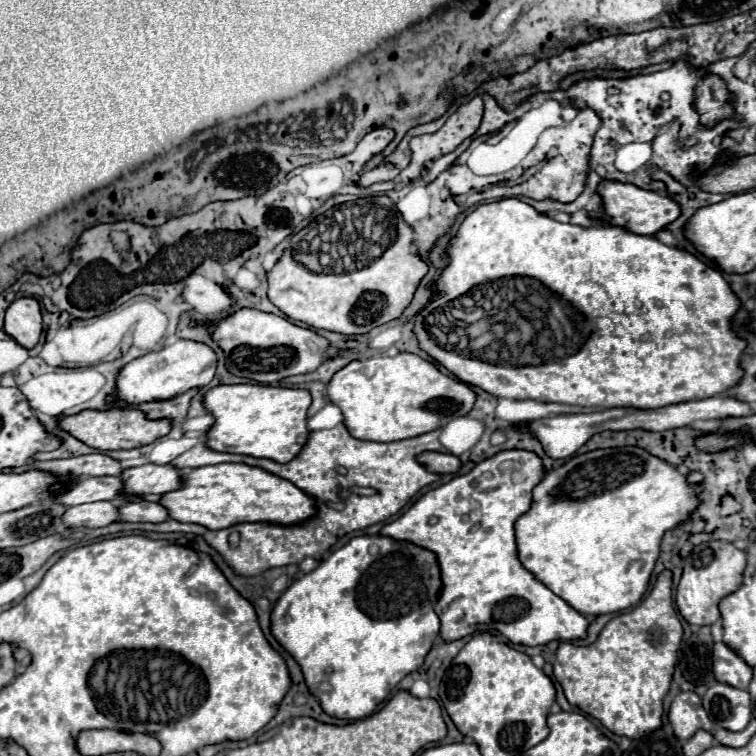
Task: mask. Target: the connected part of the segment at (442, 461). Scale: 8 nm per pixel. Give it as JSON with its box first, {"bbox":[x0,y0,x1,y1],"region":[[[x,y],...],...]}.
{"bbox":[418,453,462,475],"region":[[[422,453],[418,457],[418,461],[432,473],[438,475],[446,475],[446,473],[458,473],[462,467],[462,461],[456,455],[448,455],[448,453]]]}

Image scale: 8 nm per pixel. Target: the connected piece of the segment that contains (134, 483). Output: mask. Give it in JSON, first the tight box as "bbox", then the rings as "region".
{"bbox":[124,465,182,495],"region":[[[140,465],[132,469],[124,469],[124,491],[134,495],[148,493],[168,493],[180,489],[182,471],[174,465]]]}

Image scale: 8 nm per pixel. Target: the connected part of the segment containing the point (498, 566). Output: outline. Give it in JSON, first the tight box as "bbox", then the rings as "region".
{"bbox":[380,449,586,645],"region":[[[522,449],[500,451],[498,455],[478,463],[470,473],[458,475],[450,483],[428,491],[404,515],[382,527],[380,535],[414,543],[436,555],[442,579],[436,615],[440,619],[440,637],[446,643],[474,635],[476,631],[498,631],[514,645],[546,645],[550,641],[574,641],[586,635],[586,617],[536,581],[516,557],[514,521],[528,511],[532,487],[542,479],[542,475],[544,469],[536,453]]]}

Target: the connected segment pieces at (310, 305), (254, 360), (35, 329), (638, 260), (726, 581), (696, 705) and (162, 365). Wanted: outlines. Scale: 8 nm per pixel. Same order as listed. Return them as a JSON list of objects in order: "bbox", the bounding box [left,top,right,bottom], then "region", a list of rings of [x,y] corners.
[{"bbox":[268,195,428,335],"region":[[[386,195],[354,197],[340,203],[322,215],[316,215],[308,227],[292,235],[290,249],[268,273],[268,297],[290,319],[304,321],[314,329],[328,329],[336,333],[366,335],[374,327],[398,319],[412,303],[420,281],[428,273],[428,263],[410,251],[412,227],[396,211],[396,205]]]},{"bbox":[212,309,348,385],"region":[[[240,309],[232,317],[218,321],[212,337],[224,349],[226,367],[230,373],[244,379],[252,379],[256,383],[266,383],[266,385],[276,383],[284,377],[312,373],[326,359],[334,359],[348,353],[338,349],[334,355],[328,355],[328,349],[330,349],[328,339],[320,337],[314,329],[298,327],[284,317],[262,313],[256,309]]]},{"bbox":[4,299,42,349],"region":[[[36,299],[14,301],[6,311],[4,331],[24,349],[34,349],[42,335],[42,311]]]},{"bbox":[416,197,748,409],"region":[[[510,197],[488,205],[476,207],[466,215],[458,233],[450,239],[448,247],[450,263],[444,267],[440,279],[434,283],[438,291],[444,291],[444,299],[434,299],[416,315],[416,335],[420,347],[440,361],[450,373],[454,373],[462,383],[480,387],[494,397],[502,399],[534,399],[534,401],[556,401],[566,405],[576,405],[582,409],[596,407],[636,407],[636,409],[656,409],[672,403],[686,403],[696,399],[708,399],[738,387],[744,377],[740,367],[742,355],[748,347],[746,339],[738,337],[732,327],[734,315],[740,311],[740,299],[722,277],[718,269],[708,267],[698,257],[684,249],[668,247],[656,237],[636,235],[628,229],[616,225],[592,225],[578,227],[572,223],[560,223],[548,215],[538,213],[532,205]]]},{"bbox":[676,541,746,625],"region":[[[708,541],[692,549],[686,557],[684,573],[676,589],[676,605],[680,615],[692,625],[714,625],[720,619],[718,603],[726,595],[734,593],[742,585],[742,573],[746,567],[746,553],[736,549],[728,541]]]},{"bbox":[668,691,712,739],"region":[[[682,691],[674,697],[668,711],[668,721],[678,739],[690,739],[698,729],[712,731],[712,721],[694,691]]]},{"bbox":[116,339,218,405],"region":[[[178,339],[160,351],[154,351],[130,361],[116,379],[116,391],[120,399],[132,405],[138,405],[144,401],[172,399],[180,393],[186,393],[188,389],[206,387],[216,375],[216,363],[218,363],[216,353],[206,343]]]}]

